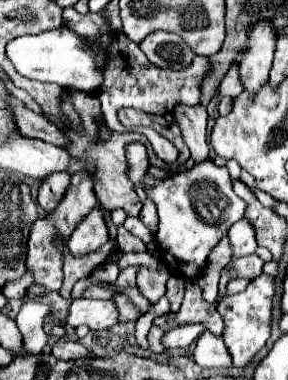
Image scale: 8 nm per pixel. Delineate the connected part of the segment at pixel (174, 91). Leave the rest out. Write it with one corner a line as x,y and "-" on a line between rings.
113,33
111,45
107,49
107,65
105,65
105,81
99,89
99,101
101,111
105,117
107,127
121,125
117,119
117,111
123,107
141,109
145,113
153,115
165,115
171,113
171,107
175,107
177,101
187,101
189,105
197,105
201,99
201,81
205,75
209,75
211,65
207,57
197,57
191,67
185,67
181,71
163,71
159,67
153,67
149,59
143,55
141,47
133,41
129,41
123,33

